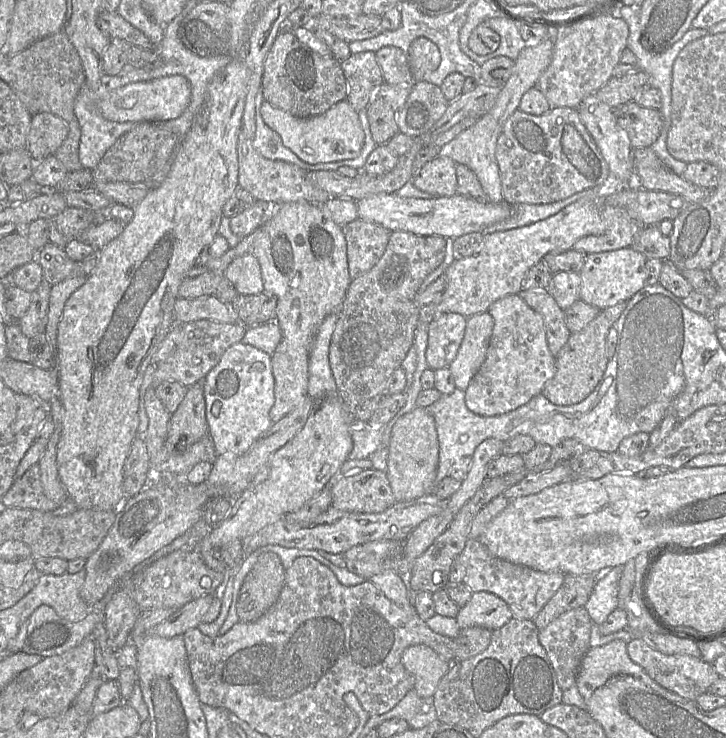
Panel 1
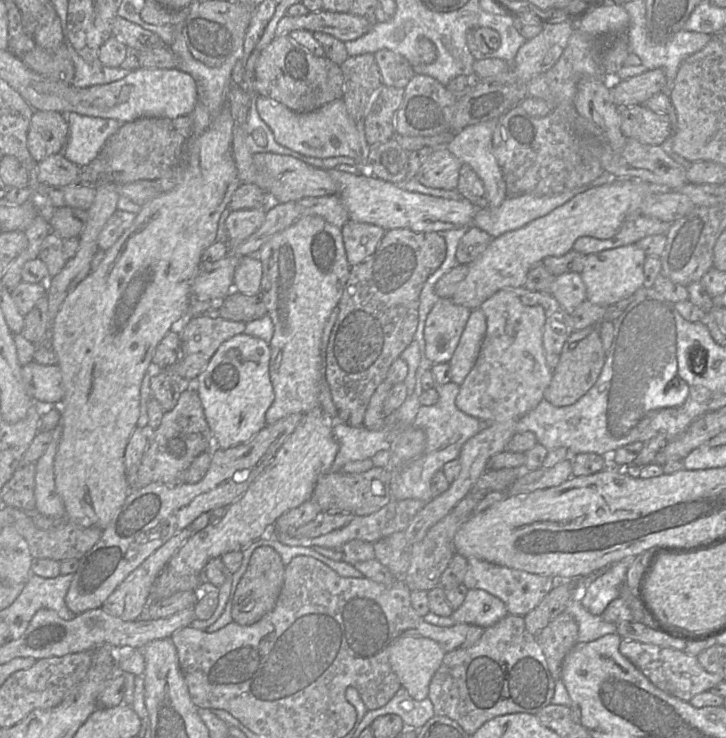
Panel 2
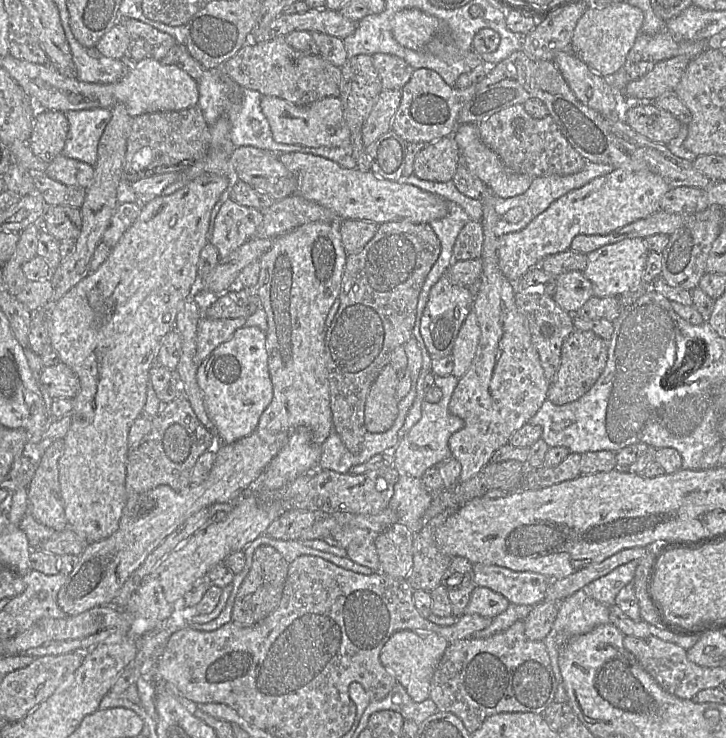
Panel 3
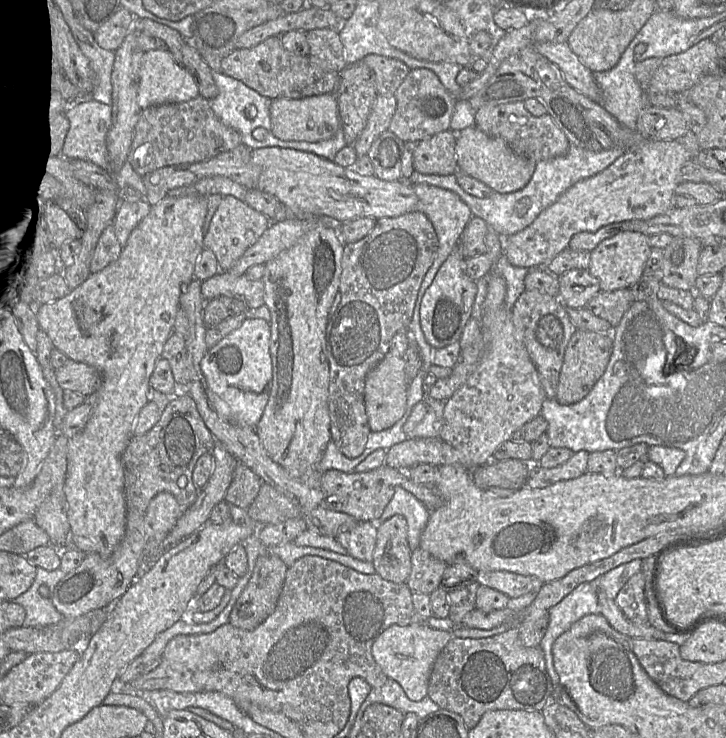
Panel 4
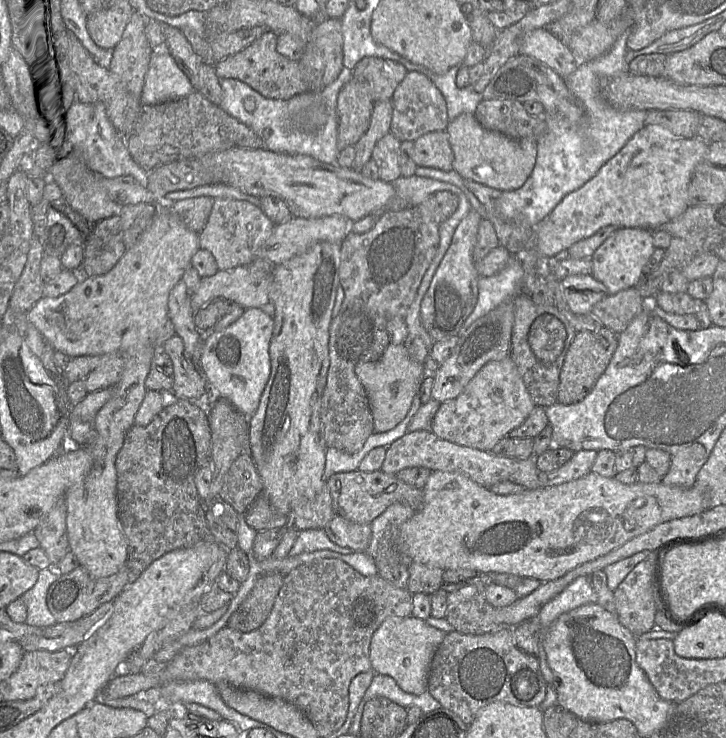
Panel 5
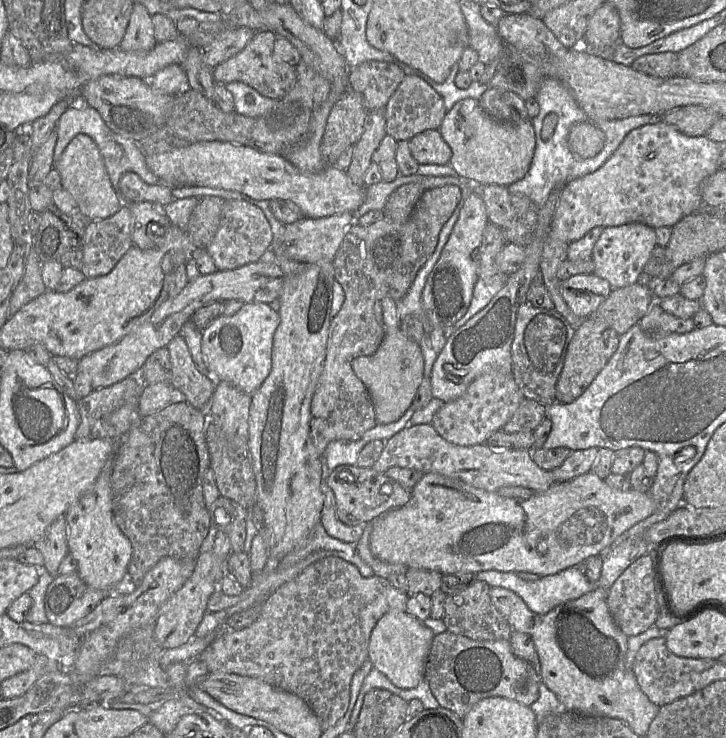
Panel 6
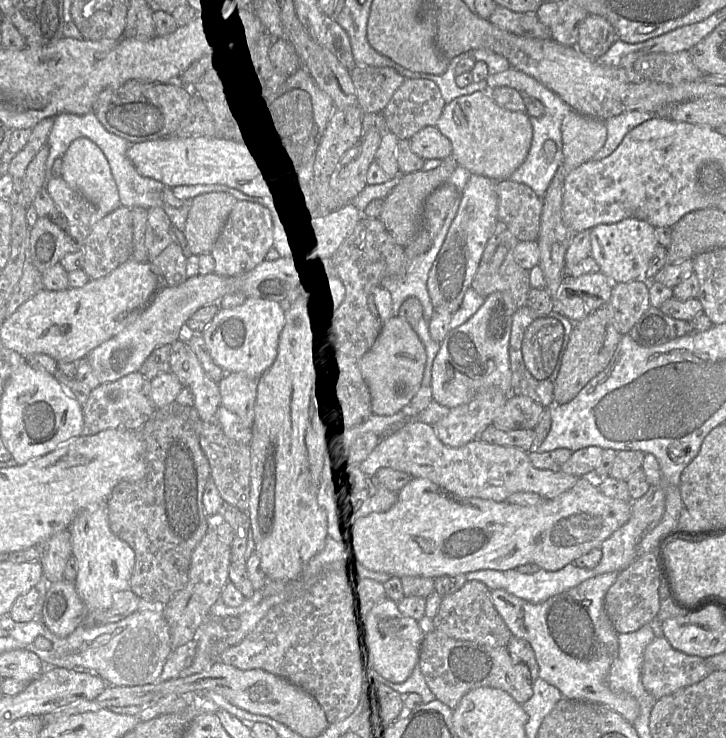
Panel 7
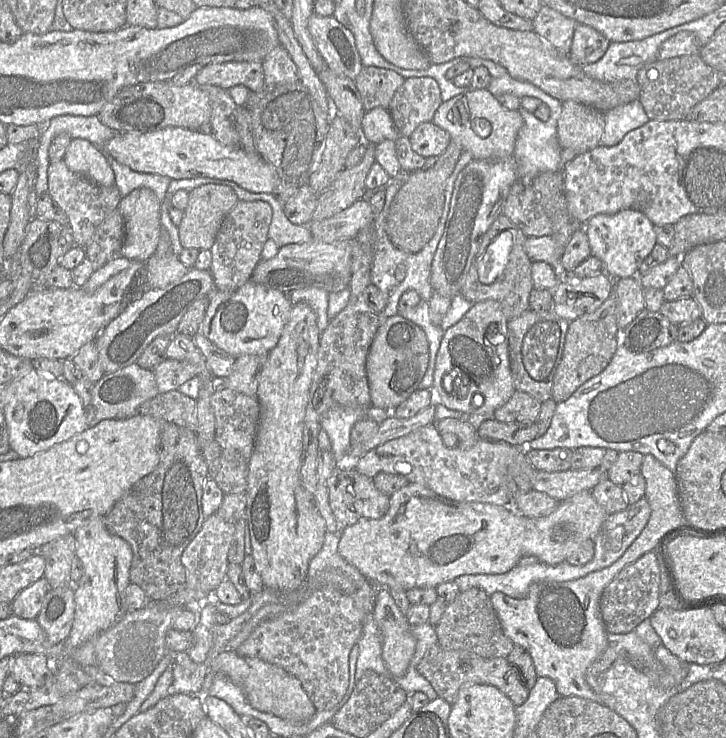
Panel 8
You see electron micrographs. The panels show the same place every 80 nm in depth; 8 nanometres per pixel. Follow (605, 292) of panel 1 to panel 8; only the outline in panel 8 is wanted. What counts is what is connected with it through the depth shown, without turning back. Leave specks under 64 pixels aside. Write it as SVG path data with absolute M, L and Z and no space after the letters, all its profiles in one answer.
M631 209L595 215L584 225L584 229L591 255L602 262L603 271L613 280L637 277L639 266L657 243L654 224L643 213Z

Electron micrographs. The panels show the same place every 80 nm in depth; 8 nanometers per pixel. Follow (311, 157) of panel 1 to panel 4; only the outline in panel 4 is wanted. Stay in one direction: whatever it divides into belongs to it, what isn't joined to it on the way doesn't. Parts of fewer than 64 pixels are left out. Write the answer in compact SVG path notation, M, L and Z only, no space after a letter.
M332 93L302 99L273 99L270 106L270 118L273 135L284 141L319 142L328 140L341 127L338 101Z

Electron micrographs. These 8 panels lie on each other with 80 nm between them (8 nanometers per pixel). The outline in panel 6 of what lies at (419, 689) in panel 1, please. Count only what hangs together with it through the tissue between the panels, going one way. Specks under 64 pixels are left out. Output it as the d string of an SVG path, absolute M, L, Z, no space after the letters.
M392 610L384 614L372 630L368 659L398 688L415 688L425 677L425 663L434 636L423 621L405 611Z

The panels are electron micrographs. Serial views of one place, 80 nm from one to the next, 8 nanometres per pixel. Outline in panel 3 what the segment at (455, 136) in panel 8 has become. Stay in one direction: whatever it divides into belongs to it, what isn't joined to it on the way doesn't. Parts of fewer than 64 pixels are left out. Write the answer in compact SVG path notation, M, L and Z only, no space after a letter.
M481 139L460 150L460 158L465 167L500 198L521 195L531 185L531 176L509 170Z

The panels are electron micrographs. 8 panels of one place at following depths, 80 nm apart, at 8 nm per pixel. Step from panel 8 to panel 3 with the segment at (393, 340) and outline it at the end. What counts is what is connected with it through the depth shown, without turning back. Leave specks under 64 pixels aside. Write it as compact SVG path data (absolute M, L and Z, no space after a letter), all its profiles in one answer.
M389 363L373 382L366 398L364 424L369 433L382 433L392 427L398 414L396 396L398 372Z

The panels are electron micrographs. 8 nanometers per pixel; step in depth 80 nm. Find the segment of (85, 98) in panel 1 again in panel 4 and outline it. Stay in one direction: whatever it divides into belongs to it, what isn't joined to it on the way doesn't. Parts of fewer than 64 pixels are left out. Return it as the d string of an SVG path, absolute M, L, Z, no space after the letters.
M95 100L83 101L71 105L64 114L67 124L67 135L60 153L62 161L87 161L108 171L108 152L106 135L111 126L111 106Z

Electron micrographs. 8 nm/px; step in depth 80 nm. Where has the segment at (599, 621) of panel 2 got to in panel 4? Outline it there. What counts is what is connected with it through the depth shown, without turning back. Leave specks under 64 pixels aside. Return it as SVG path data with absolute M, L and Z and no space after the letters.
M591 581L579 584L548 612L549 624L539 646L544 652L547 673L555 686L559 683L559 676L553 664L553 643L582 617L600 614L596 583Z

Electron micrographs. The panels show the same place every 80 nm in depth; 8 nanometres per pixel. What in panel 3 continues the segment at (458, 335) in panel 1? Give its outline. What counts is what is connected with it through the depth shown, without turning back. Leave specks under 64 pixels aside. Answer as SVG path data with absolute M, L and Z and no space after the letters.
M446 275L432 286L420 322L420 334L431 359L451 354L459 330L472 311L473 301L474 296L470 288L451 284Z

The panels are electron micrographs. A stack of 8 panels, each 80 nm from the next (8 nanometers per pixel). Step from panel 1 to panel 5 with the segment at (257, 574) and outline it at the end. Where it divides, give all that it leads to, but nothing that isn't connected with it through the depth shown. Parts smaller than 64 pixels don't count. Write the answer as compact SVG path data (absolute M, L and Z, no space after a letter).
M279 573L260 576L246 599L231 615L227 626L241 632L259 628L271 613L283 583L284 577Z

